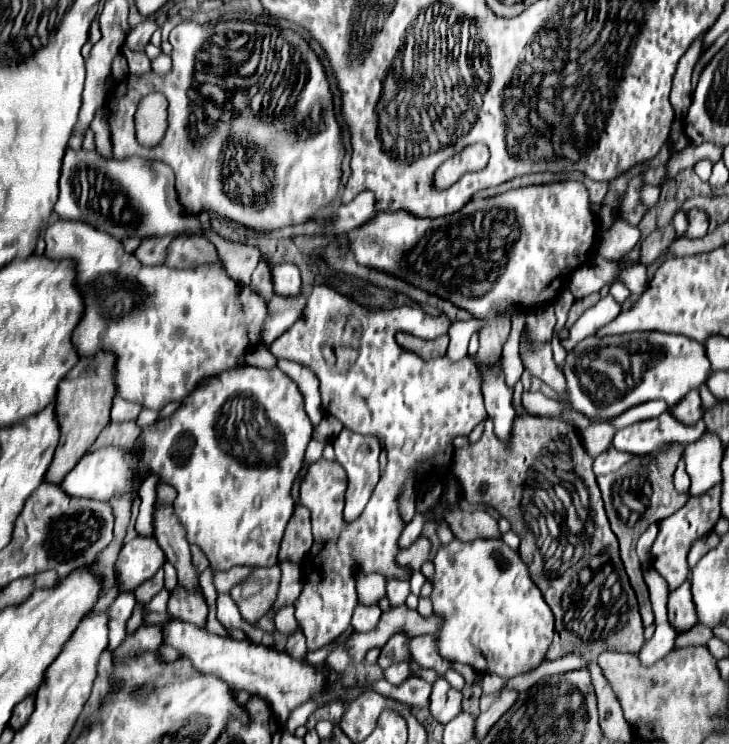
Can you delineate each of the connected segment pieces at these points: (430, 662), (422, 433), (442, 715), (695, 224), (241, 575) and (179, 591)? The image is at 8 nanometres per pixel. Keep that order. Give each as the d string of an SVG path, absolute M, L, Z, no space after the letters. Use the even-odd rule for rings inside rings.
M435 633L415 637L411 641L411 655L413 655L413 661L417 661L423 667L435 669L439 675L445 675L451 669L451 661L443 661L439 653L435 653Z
M317 285L313 287L309 301L303 309L303 315L299 321L295 321L281 337L277 337L271 343L271 353L277 359L291 359L305 367L309 367L321 387L321 409L325 415L337 417L347 429L351 431L371 431L373 435L379 435L385 439L387 445L387 465L381 475L381 481L375 487L375 493L371 501L367 503L365 511L355 521L343 521L343 493L347 491L347 473L343 473L341 465L337 461L319 459L309 465L303 481L301 481L301 505L305 505L311 511L311 521L315 525L315 543L307 555L307 563L303 565L305 583L299 599L295 601L295 617L307 637L307 649L315 651L329 641L333 641L337 635L341 635L353 617L353 611L357 607L357 577L355 569L359 573L381 573L385 579L399 579L409 581L411 567L401 567L395 557L399 553L399 537L405 529L405 521L401 519L399 511L399 499L401 491L407 481L419 481L419 469L423 463L429 463L429 471L423 475L425 479L437 479L437 473L441 471L441 479L451 473L453 465L453 439L461 433L473 431L473 427L483 421L485 405L483 405L483 393L479 385L479 367L471 359L463 361L449 361L447 357L439 359L423 359L417 357L415 351L409 351L401 347L395 341L397 323L447 323L449 319L445 315L427 315L421 307L411 305L399 305L391 309L367 309L353 301L351 297L339 293L333 287ZM347 323L355 323L361 327L359 333L359 345L357 347L343 347L343 329L335 333L335 327L347 327Z
M439 677L433 683L429 709L431 709L431 715L439 723L443 723L443 725L449 723L455 715L461 713L461 691L457 691L455 687L451 687L445 677Z
M701 209L687 211L687 235L689 237L703 237L709 227L709 217Z
M235 567L235 569L229 569L229 571L217 571L217 573L215 573L215 579L213 579L215 589L217 589L219 593L229 593L231 587L239 585L239 581L243 581L251 571L255 571L255 569Z
M179 585L169 597L169 615L203 627L207 623L207 603L203 597L189 593Z

